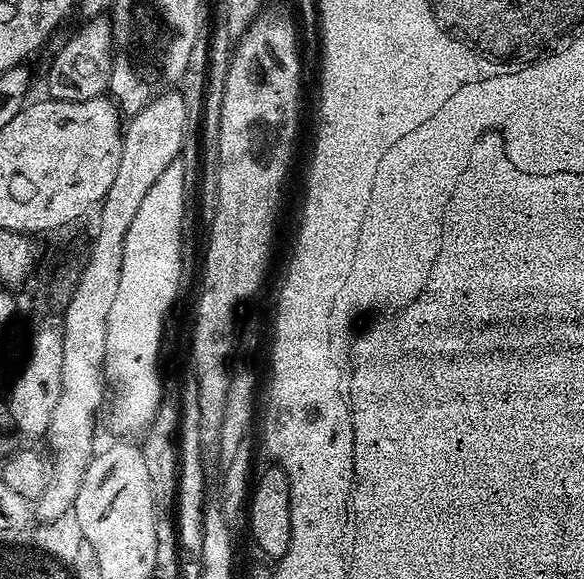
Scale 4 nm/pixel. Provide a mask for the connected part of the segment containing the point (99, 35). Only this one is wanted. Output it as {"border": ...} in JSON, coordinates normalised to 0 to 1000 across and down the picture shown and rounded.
{"border":[[[183,28],[146,35],[144,41],[94,95],[82,123],[80,162],[96,173],[144,174],[183,159],[193,119],[192,38]]]}

